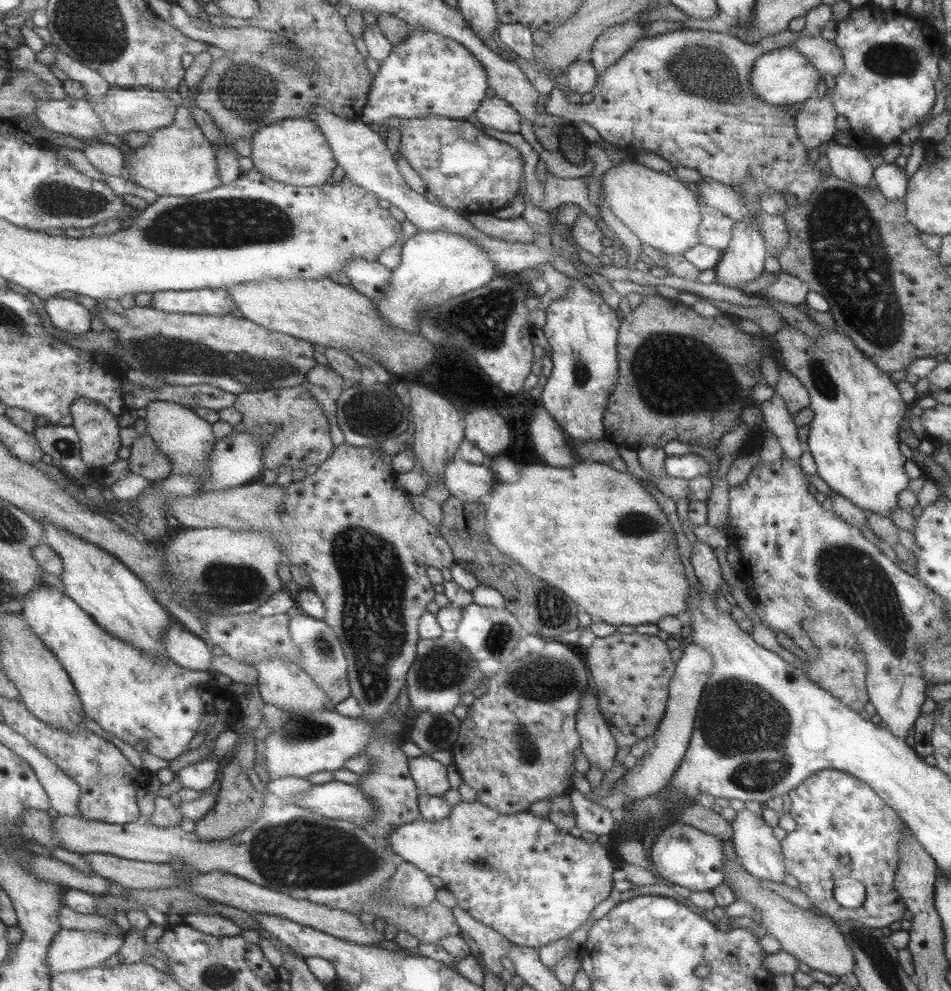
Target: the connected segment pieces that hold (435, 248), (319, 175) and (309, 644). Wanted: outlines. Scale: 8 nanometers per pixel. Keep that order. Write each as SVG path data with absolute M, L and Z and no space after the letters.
M418 230L403 242L400 256L399 266L391 268L388 296L375 302L392 325L416 335L419 335L416 316L421 311L448 298L482 287L498 274L485 249L469 238L445 231Z
M307 117L283 119L263 125L252 136L251 148L254 169L273 180L299 187L327 184L338 165L322 128Z
M303 612L292 618L290 629L295 642L300 648L299 664L303 667L325 690L337 706L352 694L352 686L348 676L348 658L341 639L334 628L324 620L317 620Z

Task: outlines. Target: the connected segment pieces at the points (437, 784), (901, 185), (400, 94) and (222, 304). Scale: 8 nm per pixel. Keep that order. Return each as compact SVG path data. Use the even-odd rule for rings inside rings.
M423 754L409 758L409 763L410 777L421 792L443 797L443 792L449 790L445 765Z
M879 162L873 169L872 180L874 186L891 202L903 201L906 195L908 179L905 178L903 169L903 167L895 165L894 162Z
M412 28L407 40L393 45L389 58L382 62L361 119L379 125L392 116L411 119L435 115L463 121L477 111L487 87L483 65L463 45L431 30Z
M223 288L163 290L152 293L151 306L175 314L227 315L238 308L234 296Z

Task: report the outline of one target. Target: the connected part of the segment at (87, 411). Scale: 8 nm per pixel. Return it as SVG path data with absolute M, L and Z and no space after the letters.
M85 397L77 399L72 406L72 416L74 417L73 426L78 430L81 438L81 456L89 468L105 468L119 460L119 450L123 447L119 436L121 426L117 420L118 416L115 416L106 404Z

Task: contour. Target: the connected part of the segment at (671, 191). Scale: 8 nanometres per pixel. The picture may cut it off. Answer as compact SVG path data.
M628 156L604 172L602 183L611 212L631 230L642 245L664 254L682 255L699 243L700 205L695 194L683 181L653 171Z

